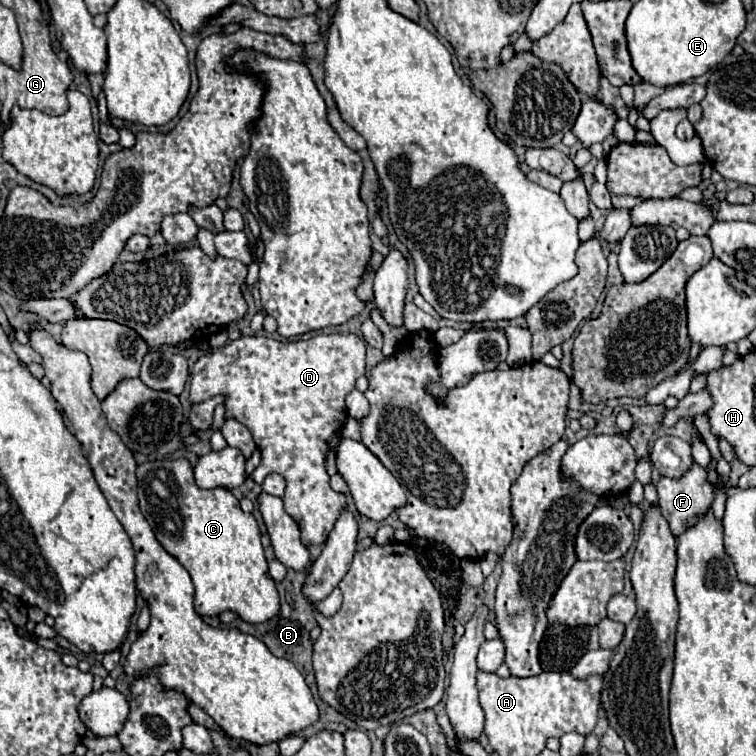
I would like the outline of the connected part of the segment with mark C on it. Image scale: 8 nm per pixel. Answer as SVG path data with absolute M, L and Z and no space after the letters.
M184 457L146 461L138 465L136 477L138 477L138 499L142 515L154 527L154 533L158 541L164 545L164 549L172 557L176 557L190 573L192 583L196 587L194 607L200 615L210 617L232 609L248 623L262 623L274 617L274 613L278 613L280 597L274 579L268 575L268 563L264 559L258 523L250 513L244 513L240 509L240 503L230 489L224 487L200 489L194 479L194 467Z

